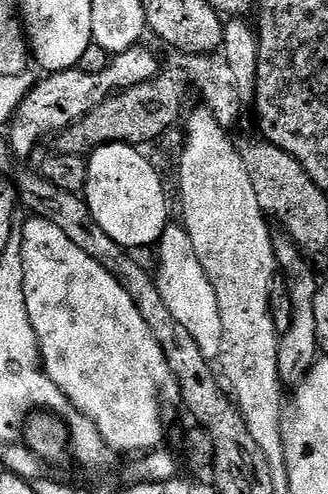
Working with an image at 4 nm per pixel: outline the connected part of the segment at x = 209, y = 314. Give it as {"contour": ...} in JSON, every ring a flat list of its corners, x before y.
{"contour":[[167,227,156,246,155,252,160,259,159,271,156,270,155,280,163,303,187,333,191,335,199,351,210,361,218,360,221,342,221,317,215,289,200,265,197,253,189,249,191,239,182,228]]}

